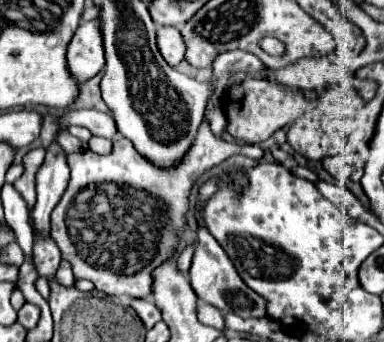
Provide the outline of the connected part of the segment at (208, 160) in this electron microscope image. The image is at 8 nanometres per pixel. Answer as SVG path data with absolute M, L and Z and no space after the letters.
M206 119L188 153L172 169L160 169L144 161L126 137L114 141L110 155L96 155L92 151L70 153L68 165L72 177L60 205L52 211L50 225L52 239L60 247L62 259L72 265L74 277L90 279L96 289L106 295L126 295L132 299L150 297L152 269L168 261L180 241L180 231L186 227L188 195L196 179L236 153L252 159L262 157L258 145L238 145L216 139Z

